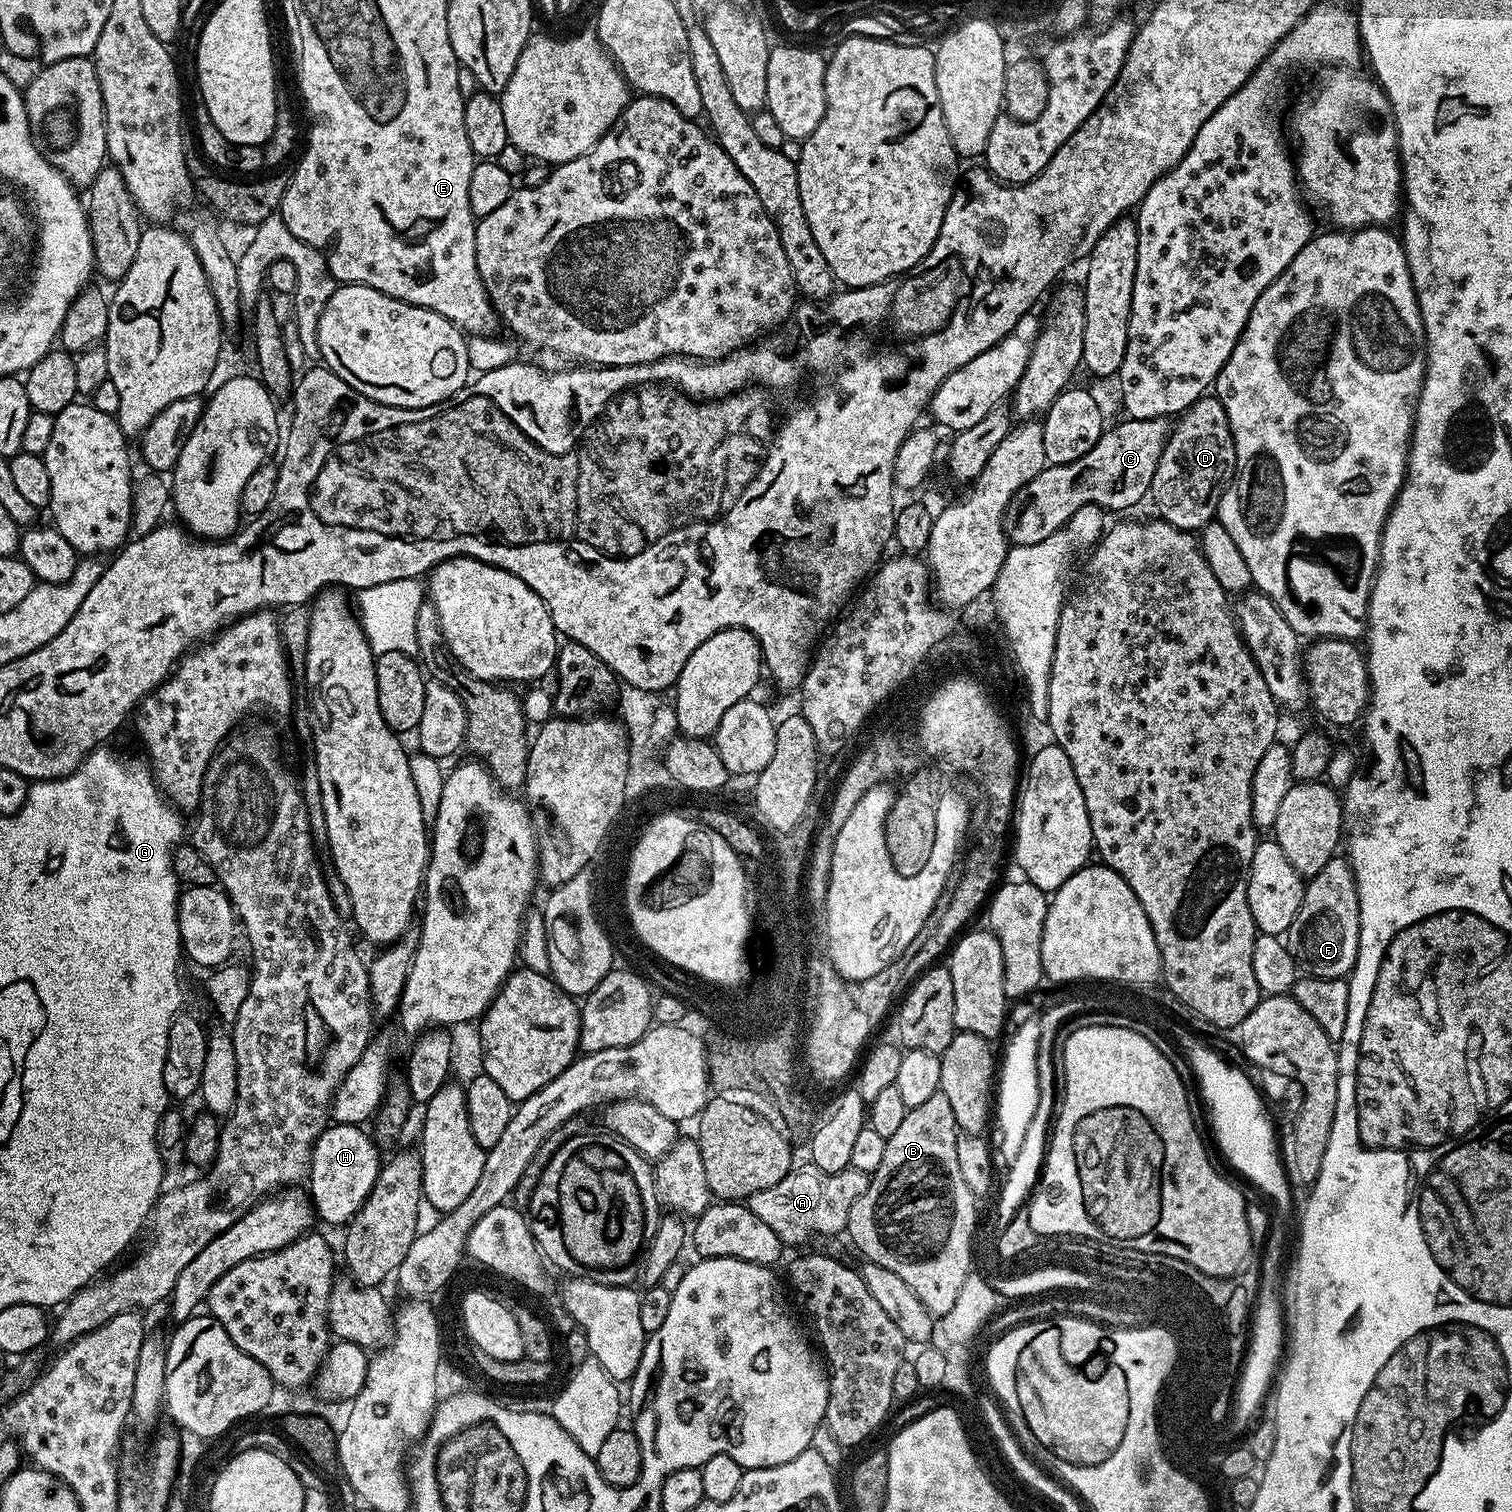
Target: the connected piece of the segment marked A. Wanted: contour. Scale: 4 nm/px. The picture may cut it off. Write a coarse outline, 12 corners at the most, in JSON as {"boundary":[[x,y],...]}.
{"boundary":[[793,1167],[746,1207],[781,1245],[837,1235],[868,1189],[854,1167]]}

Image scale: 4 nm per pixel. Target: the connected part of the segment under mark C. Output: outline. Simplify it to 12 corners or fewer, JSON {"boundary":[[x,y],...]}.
{"boundary":[[1172,424],[1111,425],[1082,458],[1047,465],[1004,516],[1042,542],[1081,506],[1149,495]]}

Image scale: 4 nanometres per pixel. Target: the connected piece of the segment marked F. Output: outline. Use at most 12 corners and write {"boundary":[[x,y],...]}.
{"boundary":[[1354,870],[1305,883],[1286,943],[1309,976],[1342,980],[1360,945]]}

